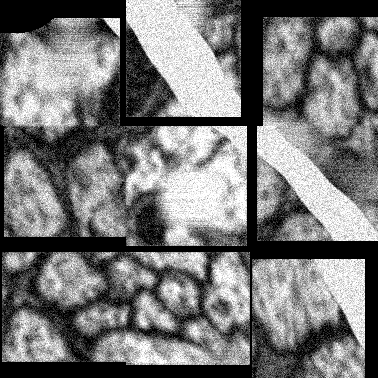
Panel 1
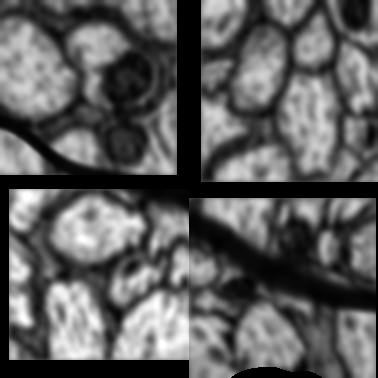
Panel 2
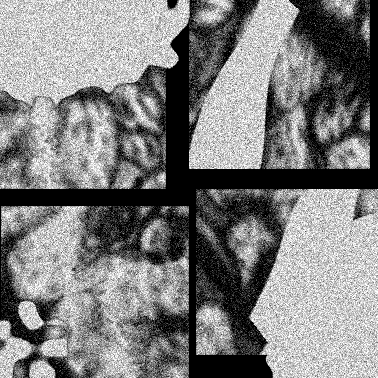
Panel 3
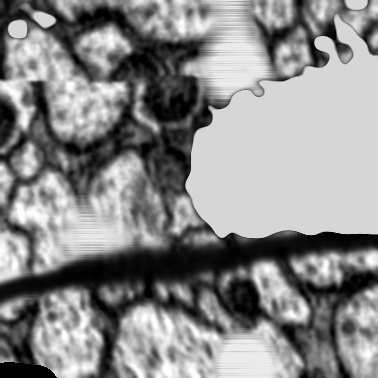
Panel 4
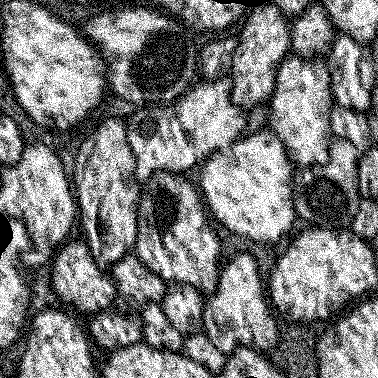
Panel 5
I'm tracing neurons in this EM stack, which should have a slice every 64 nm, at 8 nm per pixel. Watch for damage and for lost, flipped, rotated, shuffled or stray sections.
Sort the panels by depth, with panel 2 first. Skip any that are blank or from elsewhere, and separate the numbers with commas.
2, 4, 3, 5, 1

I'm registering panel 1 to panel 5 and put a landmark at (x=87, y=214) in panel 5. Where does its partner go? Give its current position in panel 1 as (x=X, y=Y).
(x=78, y=222)

